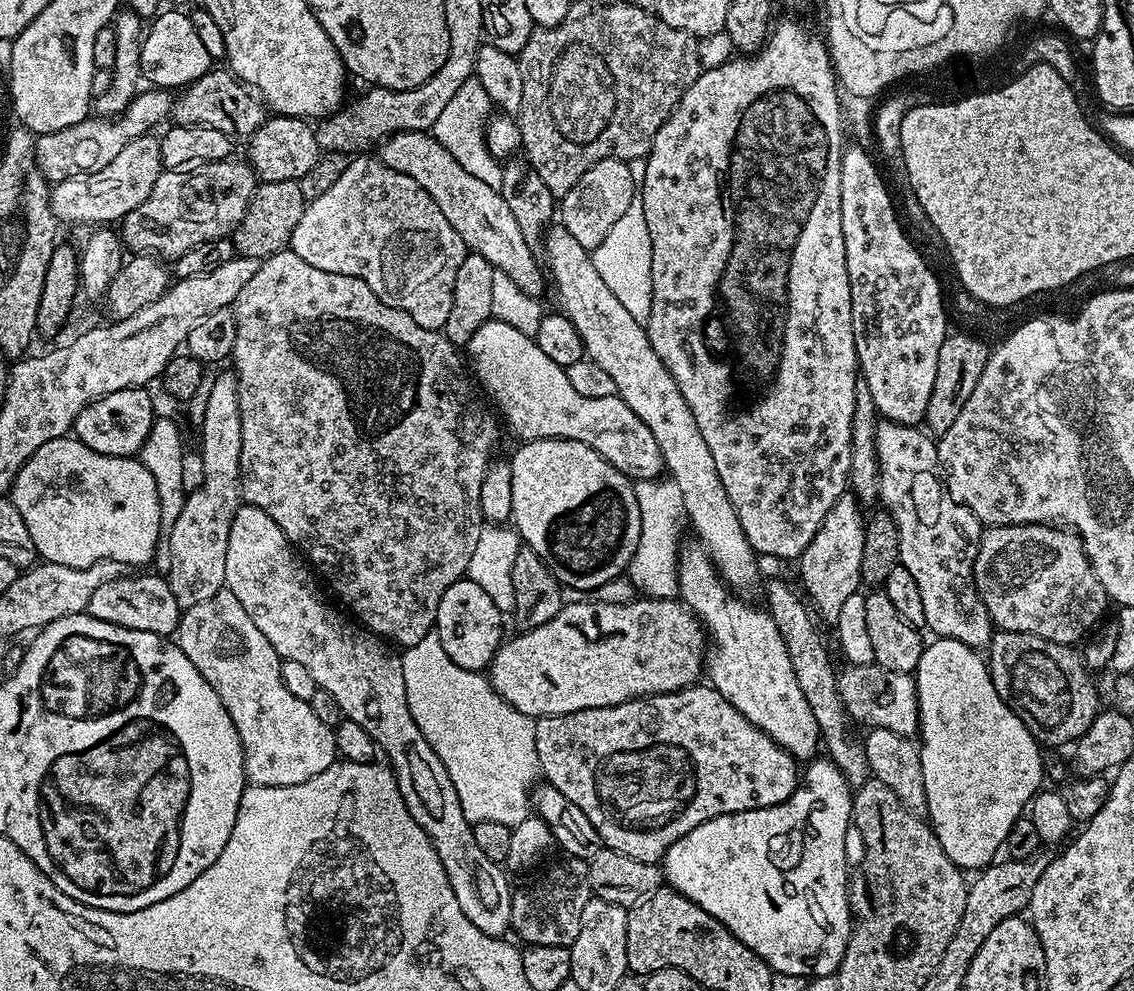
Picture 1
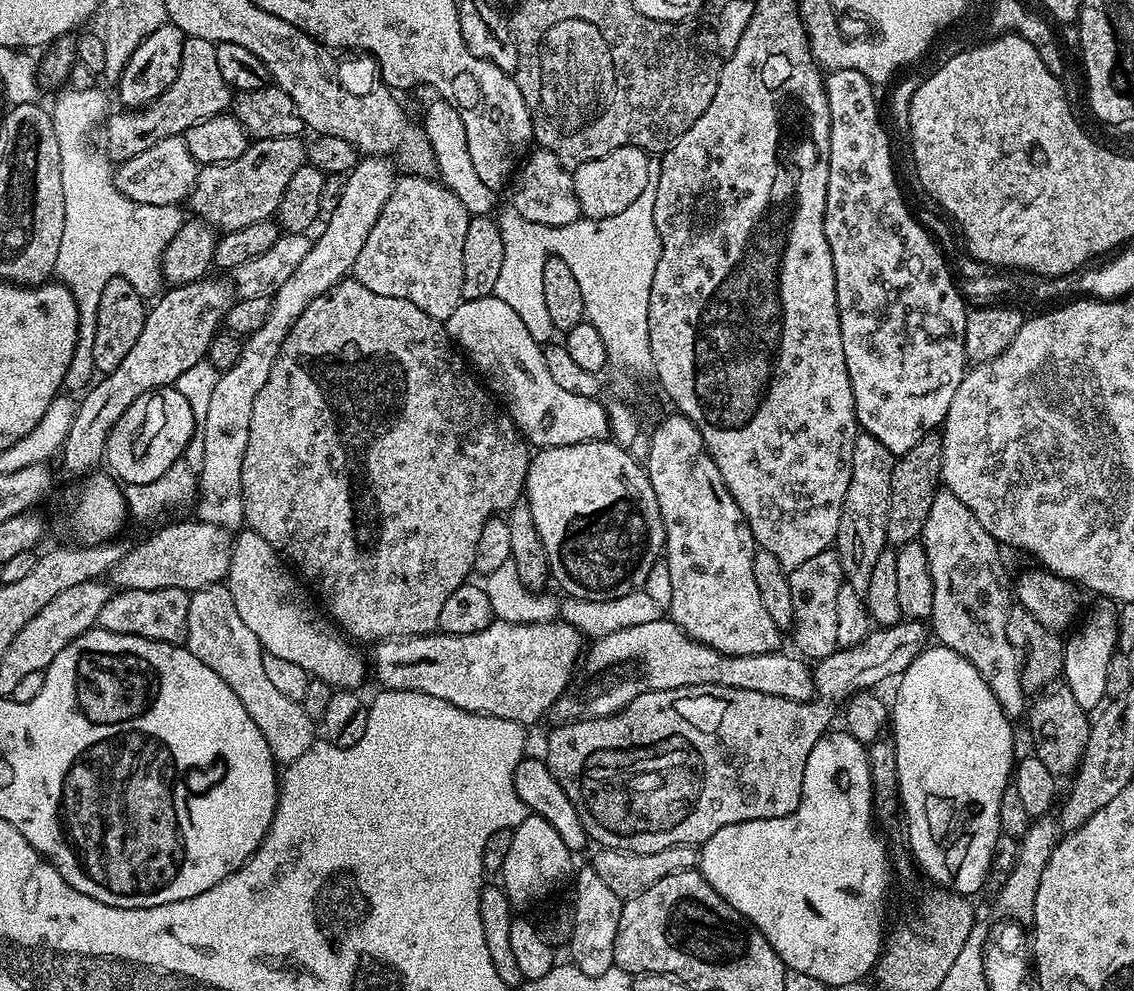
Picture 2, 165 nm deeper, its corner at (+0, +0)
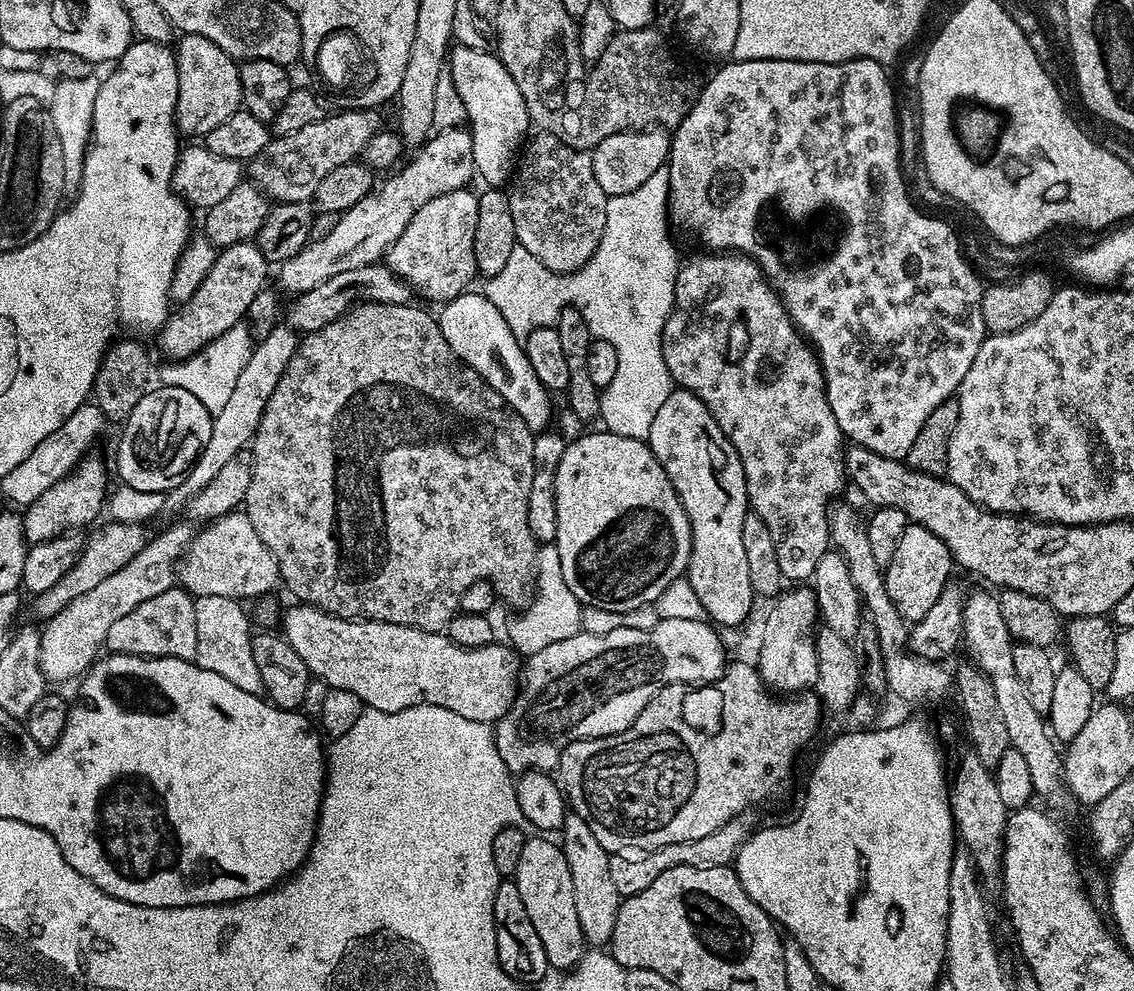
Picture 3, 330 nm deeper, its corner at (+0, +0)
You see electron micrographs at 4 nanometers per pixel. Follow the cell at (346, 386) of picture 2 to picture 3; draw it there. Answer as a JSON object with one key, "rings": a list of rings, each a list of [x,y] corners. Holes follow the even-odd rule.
{"rings":[[[412,302],[407,304],[357,304],[345,316],[340,316],[334,322],[322,326],[322,330],[307,333],[297,343],[294,358],[290,358],[278,386],[274,386],[274,394],[270,394],[270,402],[266,402],[266,410],[256,427],[256,435],[252,437],[250,490],[246,490],[242,510],[250,518],[254,530],[258,530],[258,538],[262,538],[262,542],[266,542],[270,554],[274,554],[280,567],[280,580],[297,596],[295,598],[297,601],[310,604],[313,608],[320,608],[324,612],[329,612],[331,616],[347,620],[377,620],[387,624],[410,626],[423,632],[444,632],[453,616],[460,612],[462,594],[466,594],[466,590],[470,590],[470,586],[474,586],[474,582],[489,581],[496,593],[504,594],[504,592],[518,591],[527,580],[529,583],[530,577],[533,575],[538,545],[534,534],[530,534],[530,522],[526,522],[526,506],[530,502],[530,485],[534,483],[534,470],[536,469],[534,466],[534,442],[536,436],[528,429],[526,422],[522,422],[522,418],[518,418],[518,414],[514,414],[514,410],[504,401],[502,394],[498,394],[489,384],[485,384],[482,377],[469,364],[459,360],[454,354],[454,350],[450,350],[450,342],[446,342],[446,338],[442,338],[439,319],[433,313],[431,316],[426,309],[415,308],[414,305],[415,303]]]}

